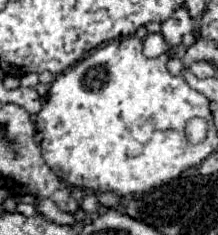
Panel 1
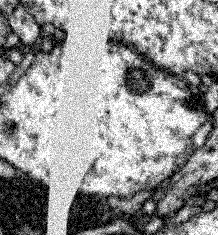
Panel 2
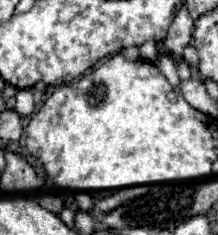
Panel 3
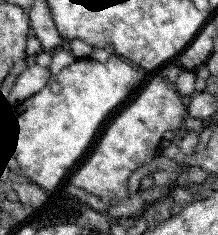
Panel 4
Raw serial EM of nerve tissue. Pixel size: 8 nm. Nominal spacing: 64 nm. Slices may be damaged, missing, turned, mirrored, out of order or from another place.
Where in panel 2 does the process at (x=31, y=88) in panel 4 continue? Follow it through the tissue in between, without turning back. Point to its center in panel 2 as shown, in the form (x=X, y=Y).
(x=2, y=69)

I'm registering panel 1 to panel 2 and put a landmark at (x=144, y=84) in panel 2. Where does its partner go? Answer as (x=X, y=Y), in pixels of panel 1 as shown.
(x=89, y=83)

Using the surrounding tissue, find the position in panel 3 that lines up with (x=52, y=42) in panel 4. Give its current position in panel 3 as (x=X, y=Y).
(x=173, y=47)

